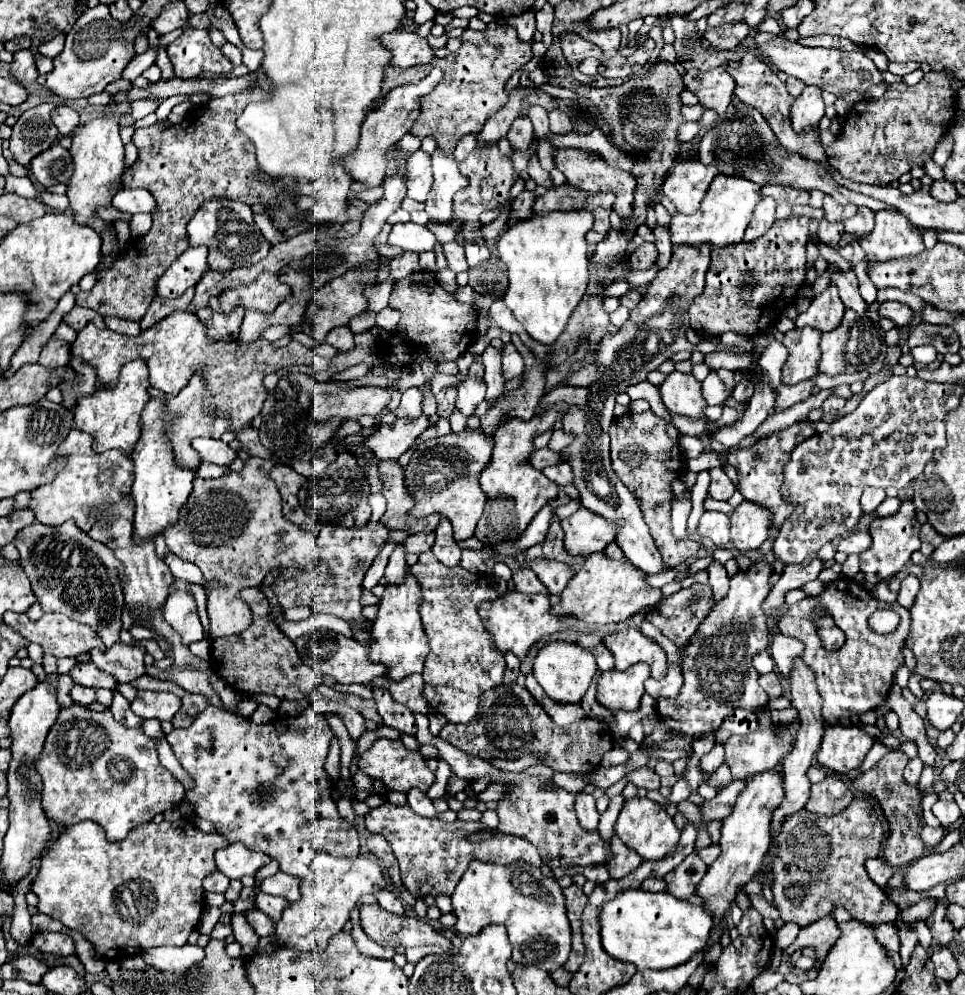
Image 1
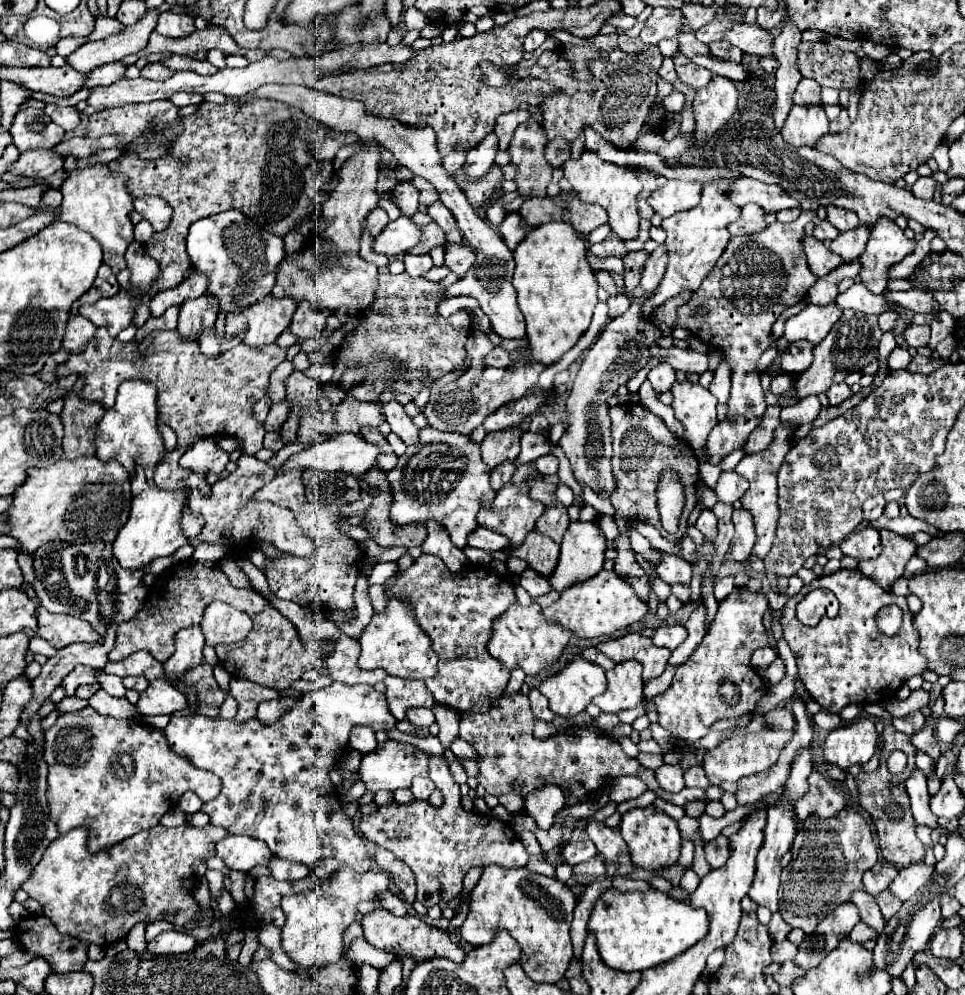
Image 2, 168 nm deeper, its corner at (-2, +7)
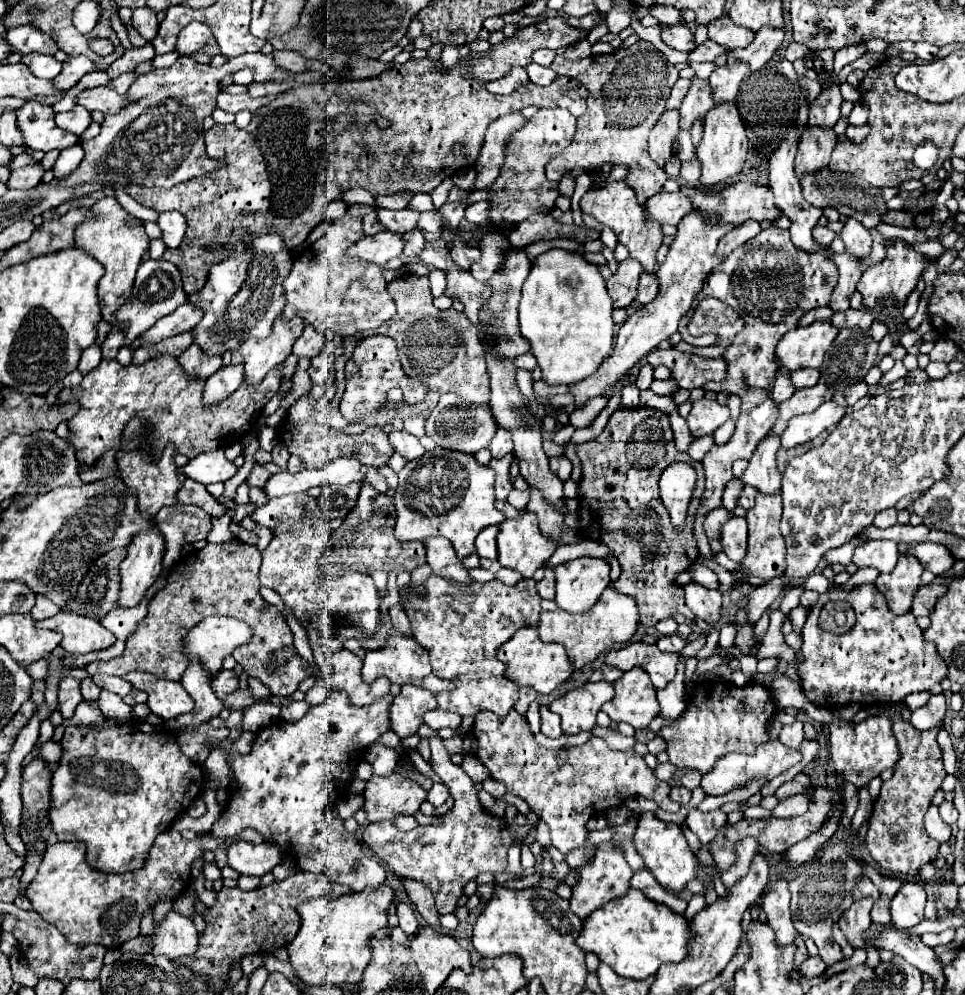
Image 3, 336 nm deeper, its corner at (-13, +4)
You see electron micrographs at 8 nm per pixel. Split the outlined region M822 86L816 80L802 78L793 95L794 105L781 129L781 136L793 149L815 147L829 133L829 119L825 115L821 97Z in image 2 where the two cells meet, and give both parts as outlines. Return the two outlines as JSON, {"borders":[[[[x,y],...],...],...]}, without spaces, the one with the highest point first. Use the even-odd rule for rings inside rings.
{"borders":[[[[802,78],[793,95],[794,105],[822,105],[821,89],[822,86],[816,80]]],[[[793,105],[781,129],[784,142],[793,149],[815,147],[829,133],[830,121],[825,114],[823,105]]]]}

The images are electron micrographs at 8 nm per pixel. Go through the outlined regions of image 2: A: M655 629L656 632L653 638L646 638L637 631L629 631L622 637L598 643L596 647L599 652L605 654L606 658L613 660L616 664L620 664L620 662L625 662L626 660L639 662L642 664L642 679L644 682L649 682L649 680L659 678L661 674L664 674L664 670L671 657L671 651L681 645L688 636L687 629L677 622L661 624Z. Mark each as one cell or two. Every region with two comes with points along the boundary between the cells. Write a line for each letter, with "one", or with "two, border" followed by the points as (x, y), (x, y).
A: two, border (652, 638), (651, 640), (655, 645), (667, 647), (671, 650)

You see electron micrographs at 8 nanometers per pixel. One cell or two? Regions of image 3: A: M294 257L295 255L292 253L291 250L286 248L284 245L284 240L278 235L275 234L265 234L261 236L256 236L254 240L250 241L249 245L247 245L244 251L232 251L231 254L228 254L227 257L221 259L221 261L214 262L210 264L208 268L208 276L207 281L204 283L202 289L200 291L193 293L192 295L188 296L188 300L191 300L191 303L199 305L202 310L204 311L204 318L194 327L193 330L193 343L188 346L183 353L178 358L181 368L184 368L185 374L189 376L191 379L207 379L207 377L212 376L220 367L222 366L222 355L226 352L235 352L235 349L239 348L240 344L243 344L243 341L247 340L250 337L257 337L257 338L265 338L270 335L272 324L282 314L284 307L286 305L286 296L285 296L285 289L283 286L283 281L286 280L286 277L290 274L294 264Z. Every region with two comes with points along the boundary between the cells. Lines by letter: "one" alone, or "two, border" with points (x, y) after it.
A: two, border (193, 342), (210, 355), (221, 356)

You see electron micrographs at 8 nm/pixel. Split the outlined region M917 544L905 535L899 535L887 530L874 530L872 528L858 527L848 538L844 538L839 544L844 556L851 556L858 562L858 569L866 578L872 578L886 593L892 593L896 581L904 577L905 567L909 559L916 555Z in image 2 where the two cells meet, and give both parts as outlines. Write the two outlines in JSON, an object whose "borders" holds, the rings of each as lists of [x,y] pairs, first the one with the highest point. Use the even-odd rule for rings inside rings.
{"borders":[[[[858,527],[839,544],[844,556],[851,556],[857,562],[874,560],[882,552],[880,531]]],[[[880,530],[882,552],[874,560],[858,562],[858,569],[866,578],[872,578],[886,593],[892,593],[896,581],[904,577],[909,559],[916,555],[917,544],[905,535]]]]}

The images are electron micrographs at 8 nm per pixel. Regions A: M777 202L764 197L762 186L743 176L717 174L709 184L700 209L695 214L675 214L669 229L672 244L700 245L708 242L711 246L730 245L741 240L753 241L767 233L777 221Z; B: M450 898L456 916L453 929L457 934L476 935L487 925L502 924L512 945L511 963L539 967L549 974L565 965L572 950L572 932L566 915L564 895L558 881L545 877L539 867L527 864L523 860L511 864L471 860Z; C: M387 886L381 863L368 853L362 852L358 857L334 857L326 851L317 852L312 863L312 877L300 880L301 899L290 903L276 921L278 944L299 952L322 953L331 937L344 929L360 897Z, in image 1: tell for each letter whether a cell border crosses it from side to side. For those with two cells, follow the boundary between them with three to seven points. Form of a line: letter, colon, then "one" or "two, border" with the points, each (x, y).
A: two, border (764, 197), (754, 207), (752, 217), (744, 231), (743, 239)
B: one
C: one

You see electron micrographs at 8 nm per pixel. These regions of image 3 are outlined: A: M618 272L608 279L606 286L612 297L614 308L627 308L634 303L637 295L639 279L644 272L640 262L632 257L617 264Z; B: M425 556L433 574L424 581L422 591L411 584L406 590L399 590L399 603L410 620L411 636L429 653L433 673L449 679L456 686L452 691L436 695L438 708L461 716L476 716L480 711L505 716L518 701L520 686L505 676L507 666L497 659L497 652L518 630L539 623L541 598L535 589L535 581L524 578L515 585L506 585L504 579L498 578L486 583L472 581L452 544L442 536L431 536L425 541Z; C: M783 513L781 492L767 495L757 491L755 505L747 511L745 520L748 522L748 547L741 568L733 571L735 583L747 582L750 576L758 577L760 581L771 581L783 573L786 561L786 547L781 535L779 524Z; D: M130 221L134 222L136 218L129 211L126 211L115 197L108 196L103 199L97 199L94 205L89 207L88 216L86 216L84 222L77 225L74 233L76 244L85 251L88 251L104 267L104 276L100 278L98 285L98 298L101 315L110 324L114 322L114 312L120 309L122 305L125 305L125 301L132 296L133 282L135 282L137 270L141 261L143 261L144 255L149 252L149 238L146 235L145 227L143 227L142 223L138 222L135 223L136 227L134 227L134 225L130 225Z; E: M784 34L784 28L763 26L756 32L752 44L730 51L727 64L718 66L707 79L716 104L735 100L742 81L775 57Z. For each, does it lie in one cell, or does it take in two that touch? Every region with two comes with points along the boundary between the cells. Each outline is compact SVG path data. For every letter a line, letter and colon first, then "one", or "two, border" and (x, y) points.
A: one
B: two, border (433, 574), (435, 573), (461, 583), (466, 583), (470, 580)
C: one
D: one
E: two, border (727, 64), (731, 64), (736, 60), (742, 60), (752, 71)

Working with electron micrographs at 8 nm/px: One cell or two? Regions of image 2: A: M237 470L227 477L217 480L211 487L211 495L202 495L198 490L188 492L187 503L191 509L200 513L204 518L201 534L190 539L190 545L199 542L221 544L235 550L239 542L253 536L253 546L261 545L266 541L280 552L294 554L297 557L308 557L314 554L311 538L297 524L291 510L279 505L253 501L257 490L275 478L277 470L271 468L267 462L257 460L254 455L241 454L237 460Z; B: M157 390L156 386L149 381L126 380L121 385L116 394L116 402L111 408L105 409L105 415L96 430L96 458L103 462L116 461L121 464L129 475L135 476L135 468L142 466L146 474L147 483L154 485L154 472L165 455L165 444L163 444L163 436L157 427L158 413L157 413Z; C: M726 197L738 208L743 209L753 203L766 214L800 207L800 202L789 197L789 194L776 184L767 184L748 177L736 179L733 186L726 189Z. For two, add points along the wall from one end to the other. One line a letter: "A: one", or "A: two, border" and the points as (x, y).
A: one
B: one
C: one

